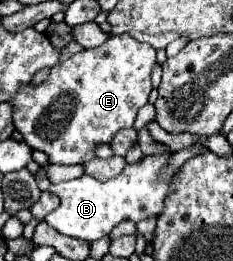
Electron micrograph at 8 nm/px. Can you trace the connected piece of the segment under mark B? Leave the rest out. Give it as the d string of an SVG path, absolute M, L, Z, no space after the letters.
M171 152L145 156L139 164L127 164L117 178L107 182L87 180L87 176L81 176L77 180L51 184L49 192L59 198L59 206L45 218L45 222L59 234L95 242L103 236L109 236L111 230L123 220L139 222L149 216L159 216L163 200L171 192L171 182L173 182L173 178L159 182L159 172L169 162L169 158Z

